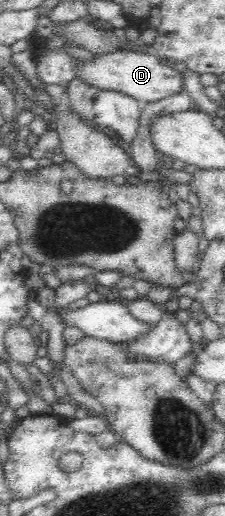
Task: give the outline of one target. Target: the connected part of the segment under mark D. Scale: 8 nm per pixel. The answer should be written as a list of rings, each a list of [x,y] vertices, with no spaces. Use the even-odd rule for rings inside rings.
[[[112,52],[112,54],[100,55],[96,60],[86,61],[80,76],[86,81],[92,81],[104,89],[120,89],[139,101],[150,103],[162,99],[187,94],[186,78],[181,73],[180,67],[171,68],[165,62],[160,61],[158,55],[144,54],[139,52]]]

